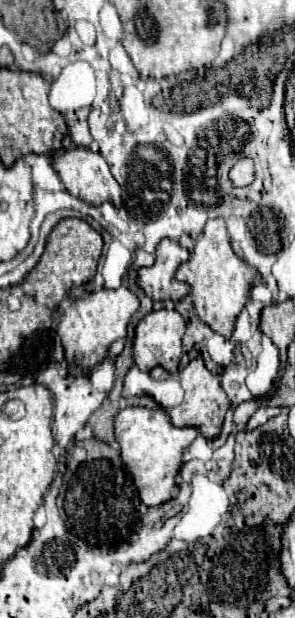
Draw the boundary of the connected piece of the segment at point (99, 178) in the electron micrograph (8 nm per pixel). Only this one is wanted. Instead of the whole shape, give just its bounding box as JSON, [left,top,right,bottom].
[53,147,121,207]

